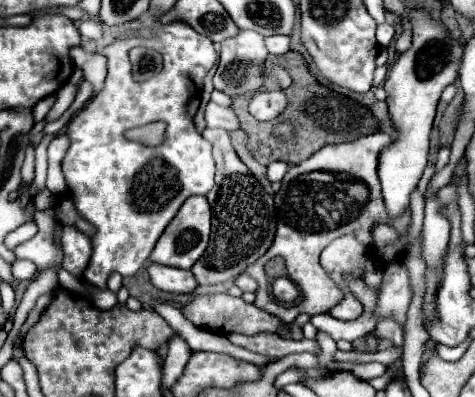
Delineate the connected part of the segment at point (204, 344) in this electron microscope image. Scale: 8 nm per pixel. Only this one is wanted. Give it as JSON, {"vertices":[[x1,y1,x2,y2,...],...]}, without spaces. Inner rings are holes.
{"vertices":[[156,304,154,308,186,342,188,346,198,352,198,350,212,350,212,352,224,352,224,354,230,354,234,358,240,358,240,360,246,360,246,362,254,362,258,366,266,366,270,364,272,360,266,360,264,356,258,356,258,354,252,354,250,350,244,350,240,346,232,346,230,340,226,336,220,336,216,332,210,332,210,330,200,330,196,328,192,322,188,322,182,312,170,304]]}

